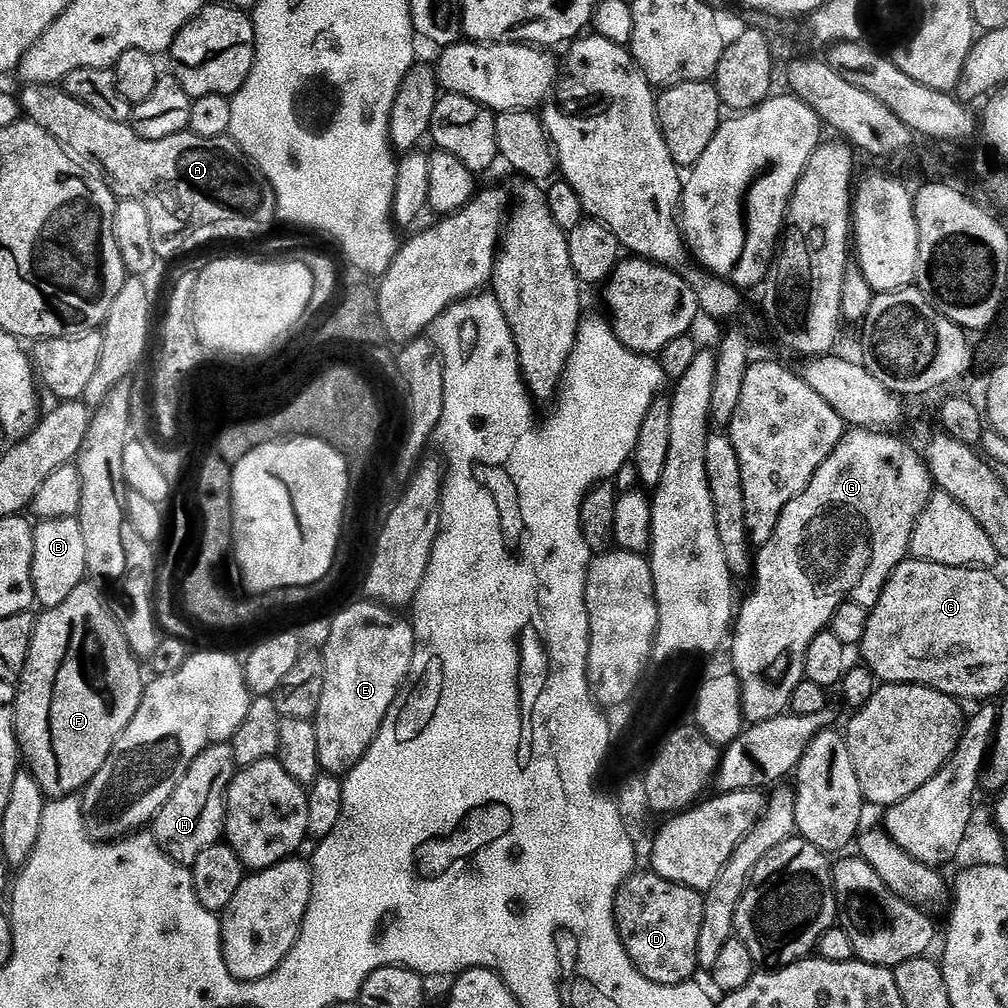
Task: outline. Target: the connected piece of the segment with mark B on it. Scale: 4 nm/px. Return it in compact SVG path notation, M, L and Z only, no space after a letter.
M77 517L40 520L34 528L34 562L32 563L32 585L36 599L45 609L58 606L70 598L74 586L85 583L89 575L86 562L85 540Z

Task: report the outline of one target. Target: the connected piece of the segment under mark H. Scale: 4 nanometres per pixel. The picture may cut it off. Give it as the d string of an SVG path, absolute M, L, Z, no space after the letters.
M231 743L211 744L186 770L182 782L170 794L166 806L155 813L156 825L150 828L161 850L176 864L190 866L206 850L206 846L221 843L224 819L228 809L228 787L237 774L236 759Z

